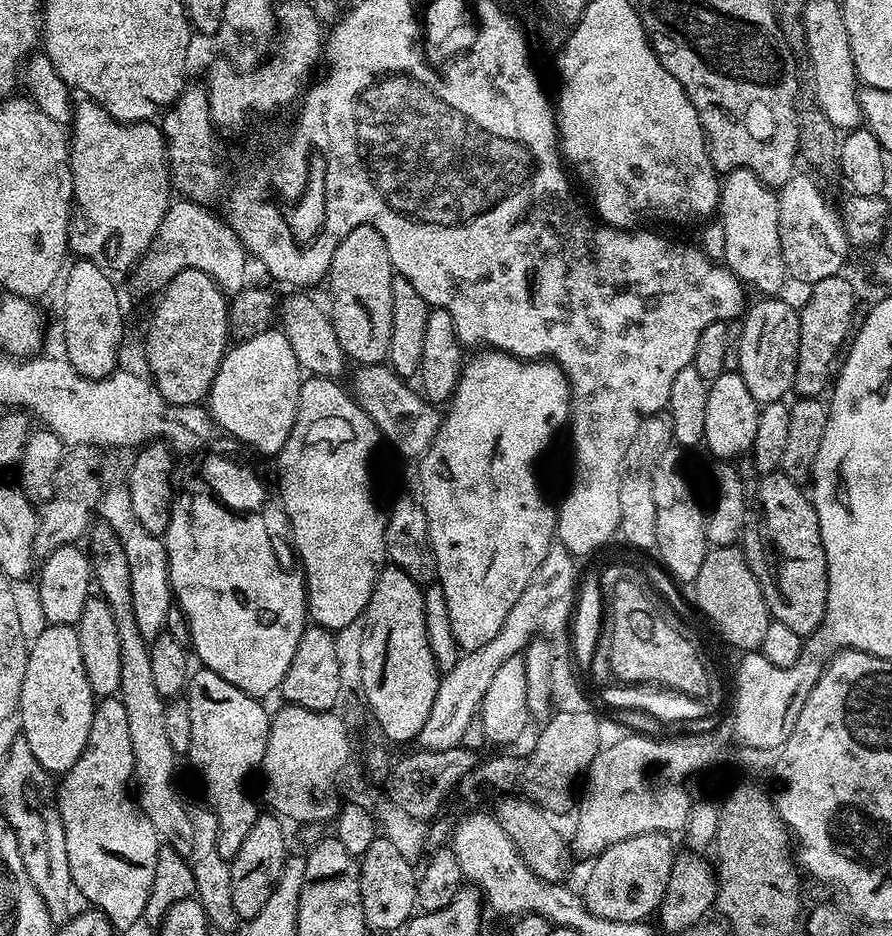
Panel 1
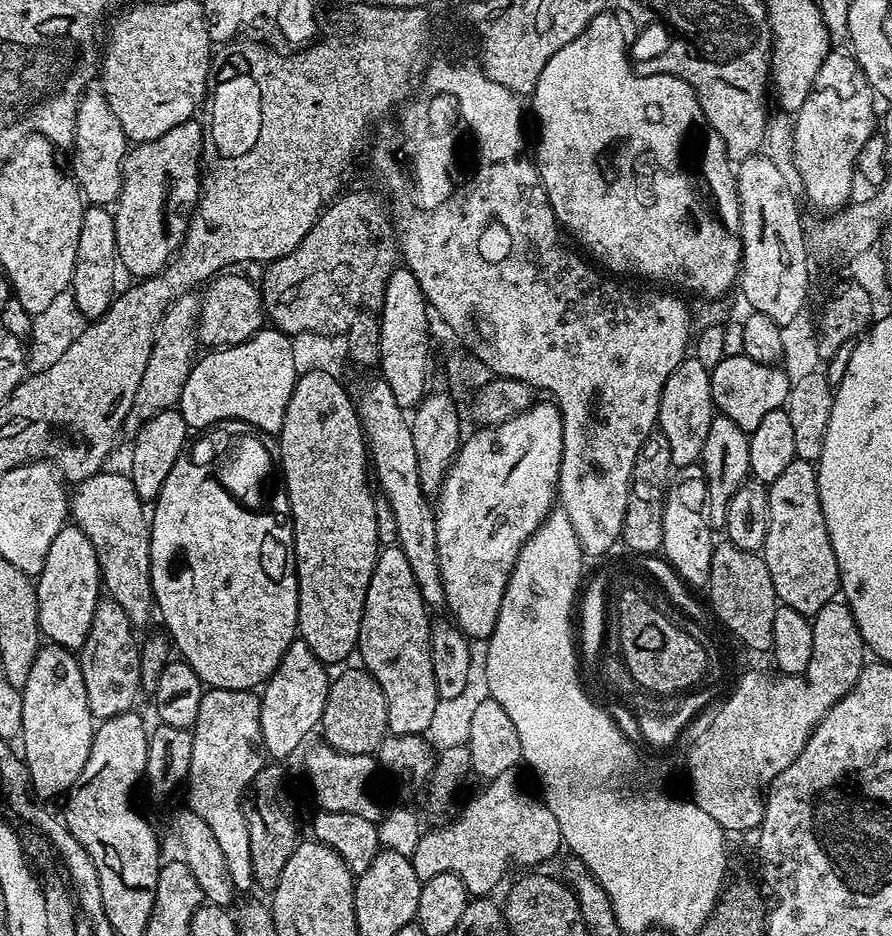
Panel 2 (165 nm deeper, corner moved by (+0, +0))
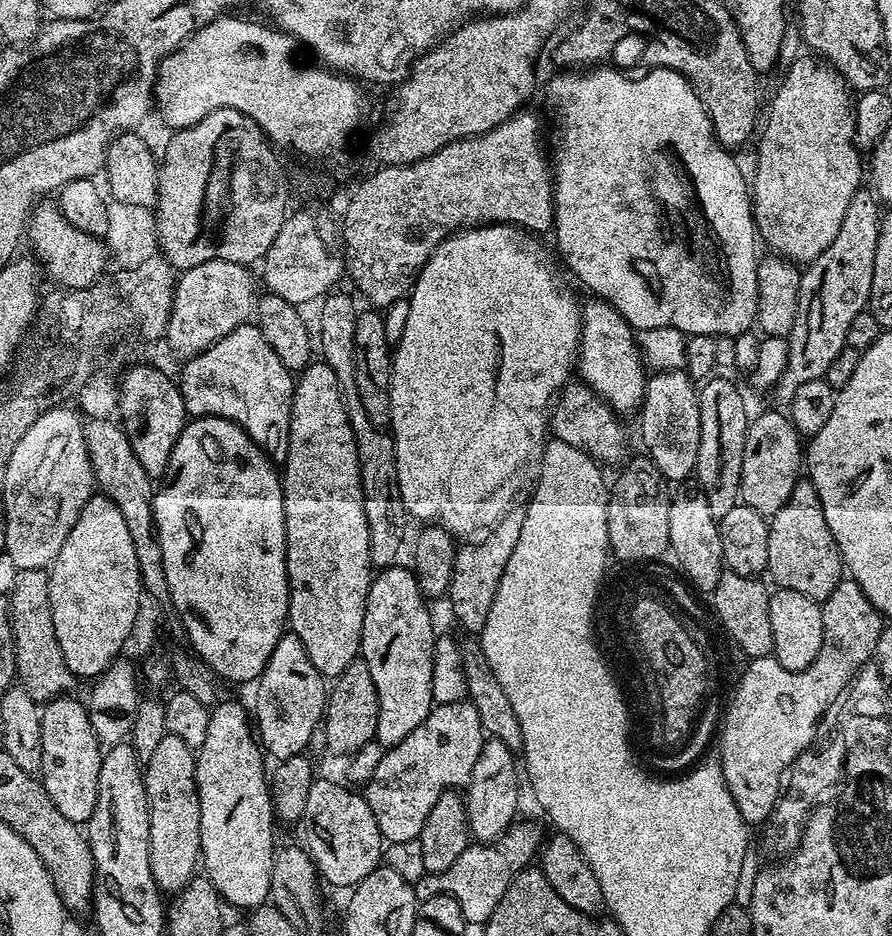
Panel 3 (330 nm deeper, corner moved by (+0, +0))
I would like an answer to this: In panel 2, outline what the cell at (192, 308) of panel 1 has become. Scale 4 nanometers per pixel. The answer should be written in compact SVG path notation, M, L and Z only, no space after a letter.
M232 274L217 275L200 296L198 340L201 345L208 344L204 346L212 350L246 342L266 324L264 297L260 295L259 287L255 283L252 285L244 276L228 275Z

